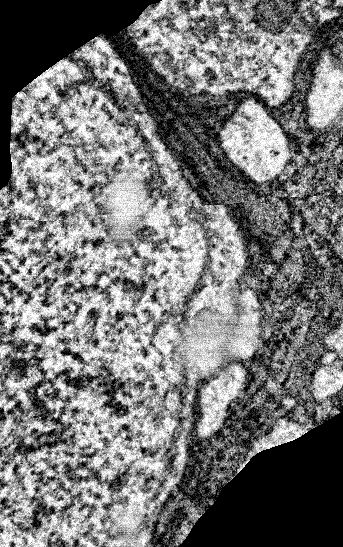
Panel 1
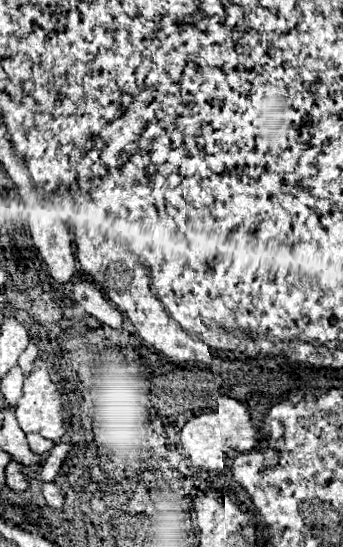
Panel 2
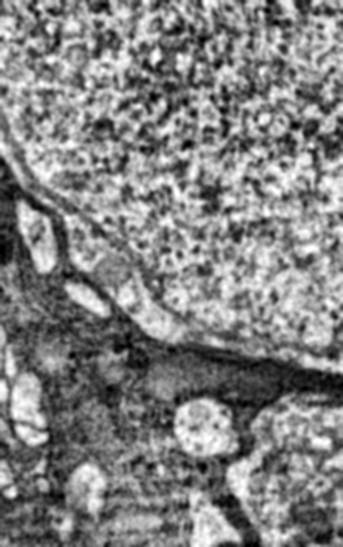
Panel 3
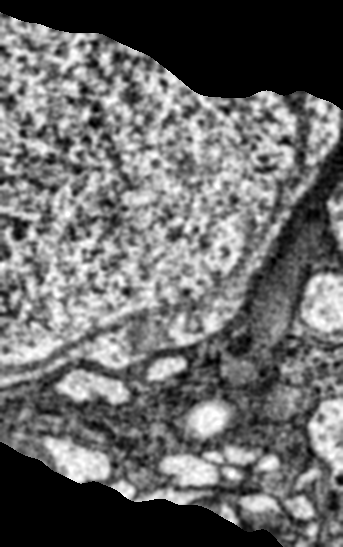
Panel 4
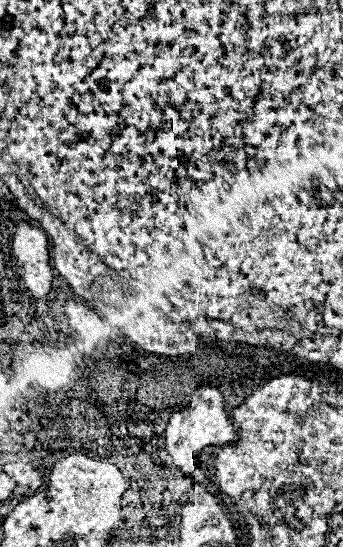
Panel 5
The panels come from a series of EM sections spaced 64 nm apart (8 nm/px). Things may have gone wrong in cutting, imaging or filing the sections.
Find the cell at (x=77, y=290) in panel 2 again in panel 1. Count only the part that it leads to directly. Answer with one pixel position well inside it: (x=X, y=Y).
(x=243, y=340)

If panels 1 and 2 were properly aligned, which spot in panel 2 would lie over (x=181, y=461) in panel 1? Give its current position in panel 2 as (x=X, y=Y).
(x=16, y=168)

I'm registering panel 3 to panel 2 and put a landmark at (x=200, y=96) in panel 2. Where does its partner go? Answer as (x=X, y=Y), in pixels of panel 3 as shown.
(x=199, y=107)

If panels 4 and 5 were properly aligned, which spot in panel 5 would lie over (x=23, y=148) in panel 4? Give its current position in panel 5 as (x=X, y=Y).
(x=240, y=85)

